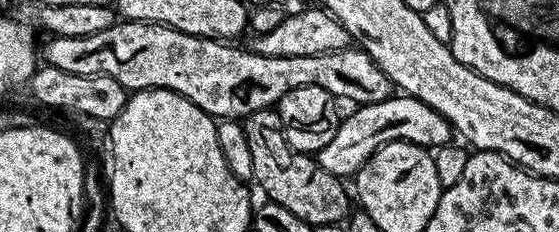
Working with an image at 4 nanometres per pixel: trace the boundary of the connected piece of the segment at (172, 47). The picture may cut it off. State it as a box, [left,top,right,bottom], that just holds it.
[44,21,395,121]

